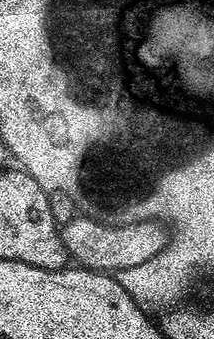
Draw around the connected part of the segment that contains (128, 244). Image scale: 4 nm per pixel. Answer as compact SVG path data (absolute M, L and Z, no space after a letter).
M76 217L61 227L61 234L68 256L78 266L104 273L118 273L137 265L145 265L145 261L164 251L169 242L168 228L154 219L143 219L140 223L113 223Z

